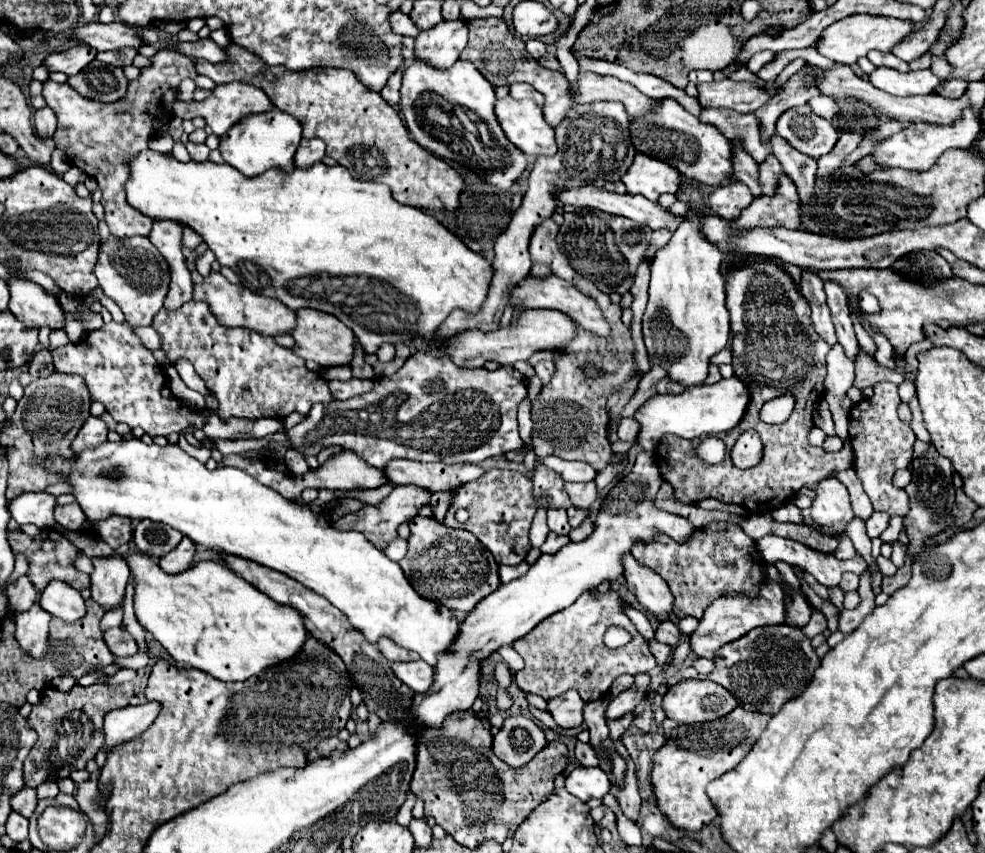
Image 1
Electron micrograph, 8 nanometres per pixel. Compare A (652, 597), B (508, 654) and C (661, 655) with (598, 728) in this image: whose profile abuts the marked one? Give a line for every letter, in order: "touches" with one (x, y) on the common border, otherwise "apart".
A: apart
B: apart
C: apart

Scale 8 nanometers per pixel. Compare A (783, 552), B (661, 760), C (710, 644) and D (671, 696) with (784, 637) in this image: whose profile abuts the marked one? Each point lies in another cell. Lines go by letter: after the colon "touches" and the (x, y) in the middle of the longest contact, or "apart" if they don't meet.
A: apart
B: touches (753, 711)
C: touches (746, 633)
D: touches (723, 687)

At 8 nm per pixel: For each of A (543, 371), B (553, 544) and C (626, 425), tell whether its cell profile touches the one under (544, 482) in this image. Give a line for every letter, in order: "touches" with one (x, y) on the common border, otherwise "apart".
A: apart
B: apart
C: apart

